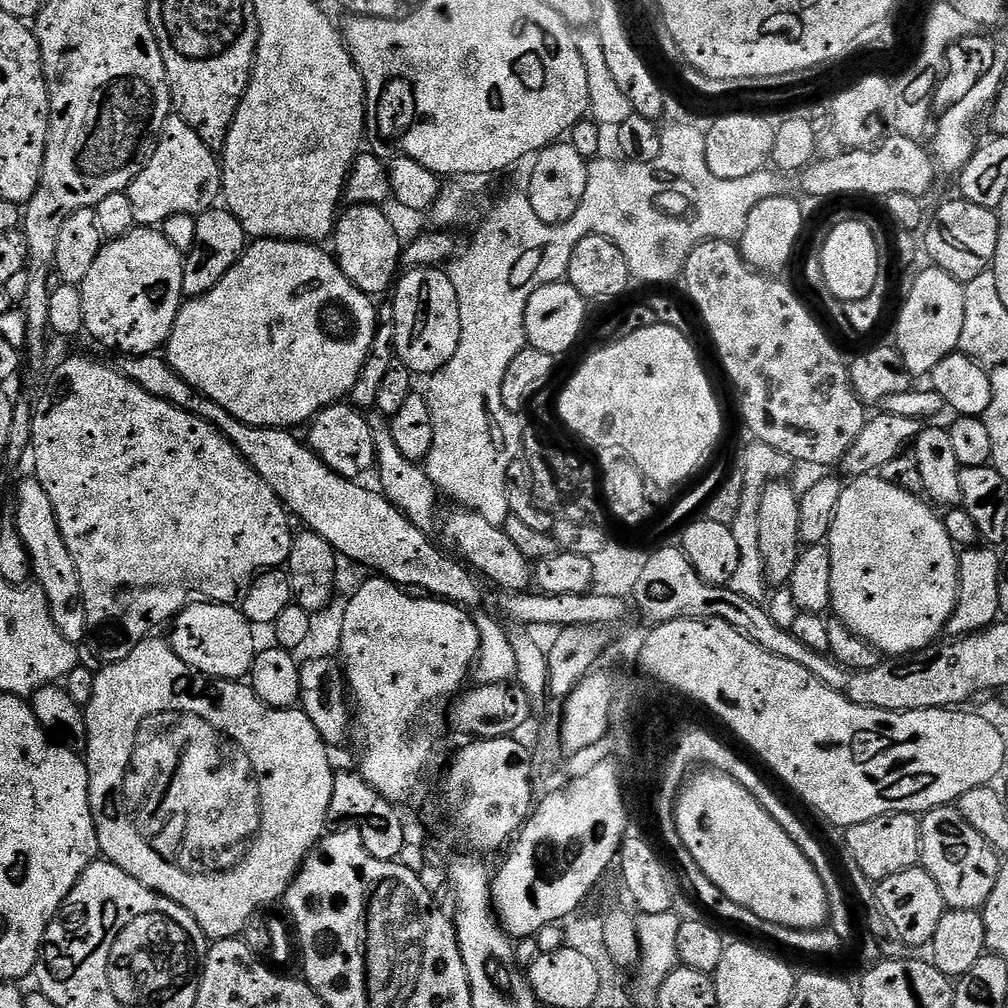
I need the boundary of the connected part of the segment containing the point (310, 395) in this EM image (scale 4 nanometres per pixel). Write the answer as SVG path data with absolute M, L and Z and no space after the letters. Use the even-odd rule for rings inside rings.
M253 239L240 255L240 261L232 267L205 296L197 296L180 305L180 313L172 327L172 333L166 345L166 359L173 372L177 372L186 382L190 382L203 396L218 402L222 410L234 414L242 422L259 428L295 429L295 424L307 425L324 408L339 404L351 393L354 382L358 382L358 374L362 374L362 366L366 366L366 354L370 354L370 346L374 346L374 334L378 323L378 308L373 297L366 295L346 274L342 274L331 251L323 252L316 242L303 240L262 240Z

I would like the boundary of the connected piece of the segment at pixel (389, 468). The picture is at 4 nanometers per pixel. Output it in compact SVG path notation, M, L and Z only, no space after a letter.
M372 414L368 416L368 425L372 431L374 438L374 450L376 451L376 467L375 471L380 472L380 484L378 484L379 491L383 492L386 499L395 506L410 522L414 522L414 526L418 526L418 530L427 532L429 534L435 533L434 530L438 528L438 520L436 524L436 496L438 497L438 490L434 486L434 482L430 482L427 471L417 464L411 464L407 458L403 457L402 450L398 450L398 442L394 442L394 434L392 433L392 425L389 417L381 416L379 414Z

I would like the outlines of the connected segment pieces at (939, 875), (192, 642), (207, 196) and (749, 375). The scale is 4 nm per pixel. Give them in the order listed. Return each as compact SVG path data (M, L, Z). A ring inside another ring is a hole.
M959 807L931 808L920 816L920 864L938 882L948 908L980 910L998 882L1002 860L998 853L962 818Z
M189 604L176 617L174 627L176 629L170 635L172 649L193 673L200 675L201 672L204 678L237 682L251 673L258 645L252 637L253 625L249 624L239 607L231 604Z
M169 114L148 165L134 177L126 191L134 206L137 225L160 226L166 218L174 218L174 214L197 217L221 199L222 164L217 153L194 134L179 114Z
M707 240L695 248L684 260L684 270L682 281L684 288L688 291L690 299L696 303L696 308L700 311L700 316L704 319L704 324L708 327L708 332L712 335L712 344L716 347L716 352L720 355L720 364L724 367L726 375L732 379L732 384L736 387L736 396L740 399L740 412L744 415L744 420L748 423L748 428L753 432L755 439L759 443L765 444L767 448L778 450L786 454L794 462L800 460L804 464L836 464L839 465L844 459L846 450L854 446L858 434L862 434L866 423L866 405L864 401L856 396L852 388L852 373L849 361L844 361L844 356L832 345L830 337L824 333L824 328L812 317L812 312L792 293L792 288L788 284L783 284L780 278L773 278L771 275L749 268L740 252L739 247L731 240Z

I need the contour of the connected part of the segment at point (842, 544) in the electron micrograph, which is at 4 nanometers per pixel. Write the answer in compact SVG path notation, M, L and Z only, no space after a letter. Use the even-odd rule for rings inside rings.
M873 474L849 479L844 484L842 498L838 498L838 510L834 514L832 529L826 541L830 550L831 611L834 613L835 619L843 622L856 637L877 648L885 657L903 658L914 652L921 652L924 648L937 643L939 636L936 635L947 629L948 619L954 614L954 606L958 598L958 566L960 561L958 559L958 547L951 540L950 534L947 533L943 519L939 515L936 517L937 509L931 503L921 499L919 495L916 497L914 493L907 492L906 489L899 488L898 485L891 484L890 481L883 480L882 477L883 475Z

